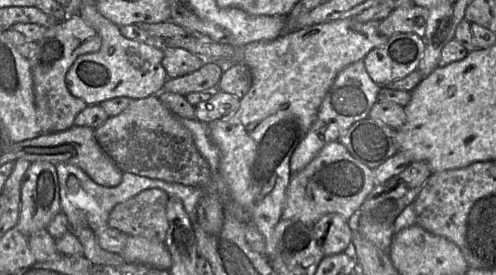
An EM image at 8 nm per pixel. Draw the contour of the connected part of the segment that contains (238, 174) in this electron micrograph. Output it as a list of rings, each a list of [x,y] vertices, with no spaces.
[[[356,17],[306,26],[297,31],[283,33],[274,40],[256,41],[239,48],[229,43],[205,41],[195,36],[167,39],[154,39],[149,36],[151,44],[183,48],[204,59],[243,63],[251,70],[252,85],[240,99],[236,113],[207,125],[209,136],[219,150],[219,170],[228,191],[232,199],[246,210],[250,221],[263,236],[263,255],[268,259],[273,256],[277,246],[276,225],[285,205],[286,188],[291,178],[290,159],[294,150],[316,120],[321,103],[339,72],[350,64],[363,60],[372,49],[383,46],[387,40],[380,31],[380,21],[360,22]]]

